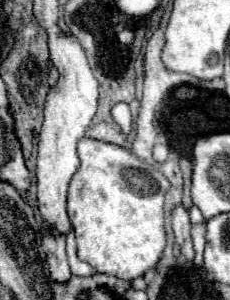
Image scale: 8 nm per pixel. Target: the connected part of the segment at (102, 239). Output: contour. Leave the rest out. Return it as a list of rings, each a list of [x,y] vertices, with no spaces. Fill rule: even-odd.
[[[83,138],[79,142],[81,168],[71,178],[67,196],[67,214],[75,230],[77,254],[81,260],[89,262],[97,272],[131,282],[139,276],[145,276],[149,270],[157,266],[167,244],[163,226],[163,202],[169,190],[169,180],[159,170],[155,172],[153,166],[133,156],[127,148],[109,142],[99,142],[97,138],[92,139],[96,140]]]

